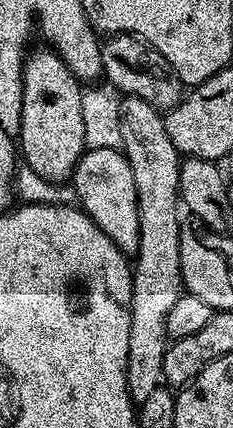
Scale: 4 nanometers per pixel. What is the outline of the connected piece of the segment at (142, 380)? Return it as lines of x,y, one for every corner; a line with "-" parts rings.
125,96
120,103
120,151
124,152
135,178
137,217
141,231
133,268
131,342
127,348
129,396
134,405
140,406
147,402
147,398
151,398
151,394
155,394
157,388
162,387
165,379
163,358
171,340
167,330
167,314
171,314
171,306
175,306
183,294
179,262
179,238
183,223
183,212
179,207
182,157
171,138
167,138
165,117
158,108
138,96

